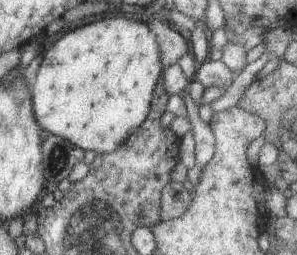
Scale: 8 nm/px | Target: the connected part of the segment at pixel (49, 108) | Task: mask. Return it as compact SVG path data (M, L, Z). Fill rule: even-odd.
M120 17L97 20L63 34L42 53L43 61L31 85L31 100L35 118L48 135L61 136L84 151L110 153L129 140L150 116L151 100L154 100L155 86L158 86L163 68L158 40L142 21Z

